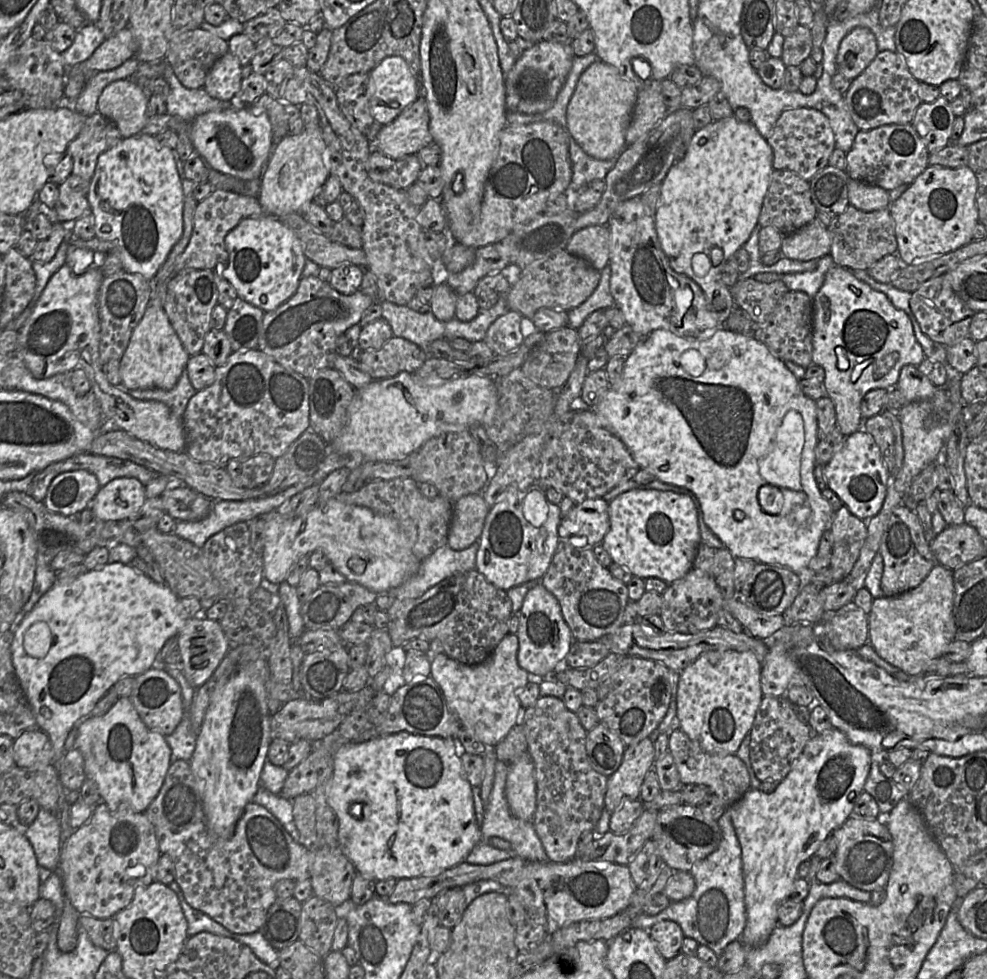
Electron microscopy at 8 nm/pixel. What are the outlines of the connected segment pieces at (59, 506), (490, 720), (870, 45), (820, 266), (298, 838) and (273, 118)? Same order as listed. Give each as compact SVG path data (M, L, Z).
M87 470L63 472L50 483L44 504L55 513L73 517L89 507L100 485Z
M508 633L496 646L492 654L478 665L464 665L449 658L445 653L431 657L430 677L440 687L449 710L458 719L462 728L485 746L495 747L516 724L521 724L521 713L525 709L521 707L518 696L527 685L529 675L518 665L518 648L517 635Z
M855 27L841 41L837 54L837 72L852 81L878 53L874 33L867 27Z
M825 255L818 260L817 267L811 271L787 274L766 272L756 274L751 278L765 283L781 280L790 291L805 292L813 299L821 288L827 271L833 265L835 265L833 258Z
M259 787L253 802L263 806L273 814L285 830L297 843L305 845L304 838L299 834L293 819L293 804L291 800L275 795L263 787Z
M264 93L254 103L246 107L255 115L261 113L268 115L272 126L273 146L290 134L290 119L296 113L300 113L299 106L279 101L267 93Z

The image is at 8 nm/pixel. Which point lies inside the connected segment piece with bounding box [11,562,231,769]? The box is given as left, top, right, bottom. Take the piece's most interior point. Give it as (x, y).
(111, 622)

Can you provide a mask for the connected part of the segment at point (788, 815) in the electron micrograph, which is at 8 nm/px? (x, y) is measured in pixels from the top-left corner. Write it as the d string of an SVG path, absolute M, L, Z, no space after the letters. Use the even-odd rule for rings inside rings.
M833 727L812 735L788 774L773 792L765 793L760 789L750 788L728 807L742 849L747 921L739 940L745 946L745 951L746 947L763 945L779 926L778 909L784 901L790 899L794 882L798 879L799 865L809 860L821 842L852 816L856 797L864 791L871 763L871 752L867 748L850 743L842 731Z

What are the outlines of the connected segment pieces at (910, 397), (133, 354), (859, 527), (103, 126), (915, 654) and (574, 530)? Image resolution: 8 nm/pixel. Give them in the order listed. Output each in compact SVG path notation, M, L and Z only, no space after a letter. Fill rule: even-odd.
M905 365L901 368L896 387L906 402L932 400L935 393L941 390L913 365Z
M150 300L120 360L121 386L129 390L171 390L184 371L189 357L164 309L160 305L152 304Z
M843 504L834 514L831 533L832 557L829 567L842 570L845 578L860 554L867 536L867 523L853 515Z
M96 112L88 116L66 150L73 159L72 174L91 180L100 154L118 144L122 138L117 126L102 114Z
M937 563L916 587L898 595L873 599L868 613L868 643L891 665L910 675L918 674L932 659L941 657L954 640L953 599L953 570Z
M594 498L575 504L570 512L562 517L558 526L560 540L568 540L578 548L594 548L600 545L610 528L609 503L603 498Z

